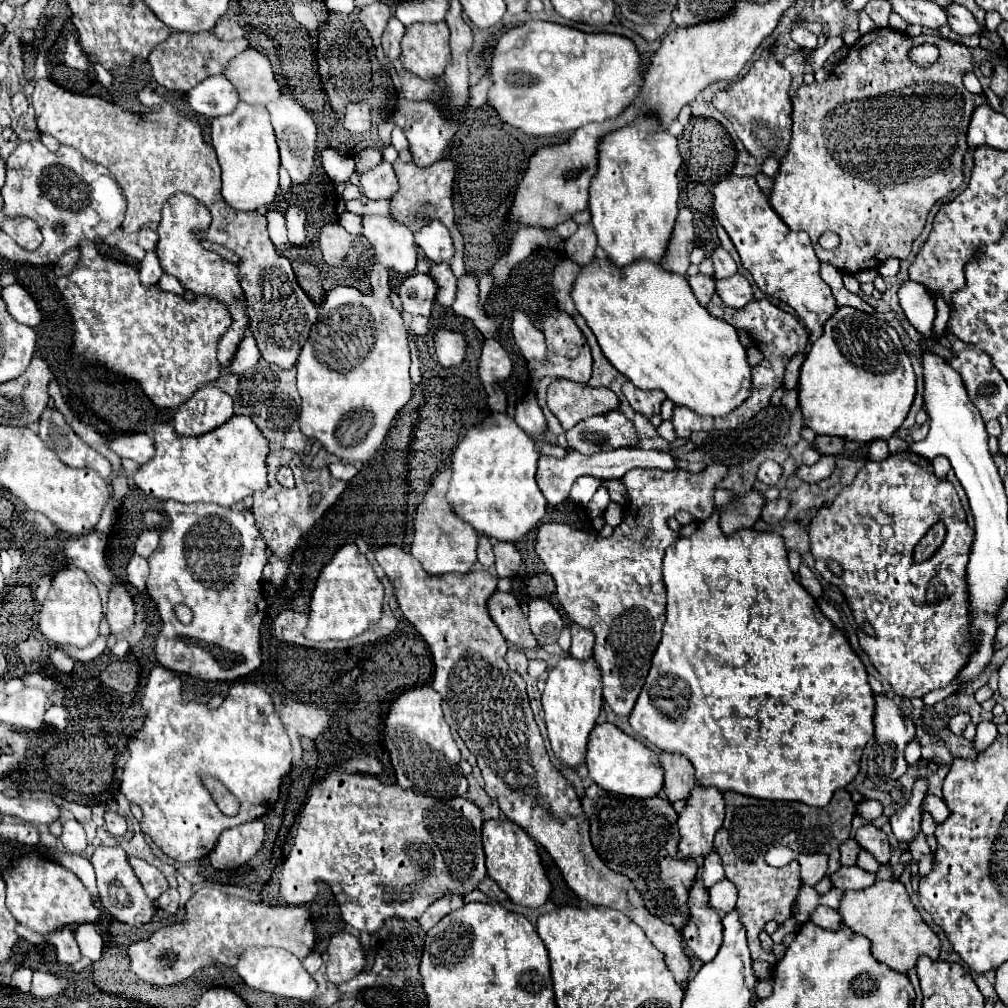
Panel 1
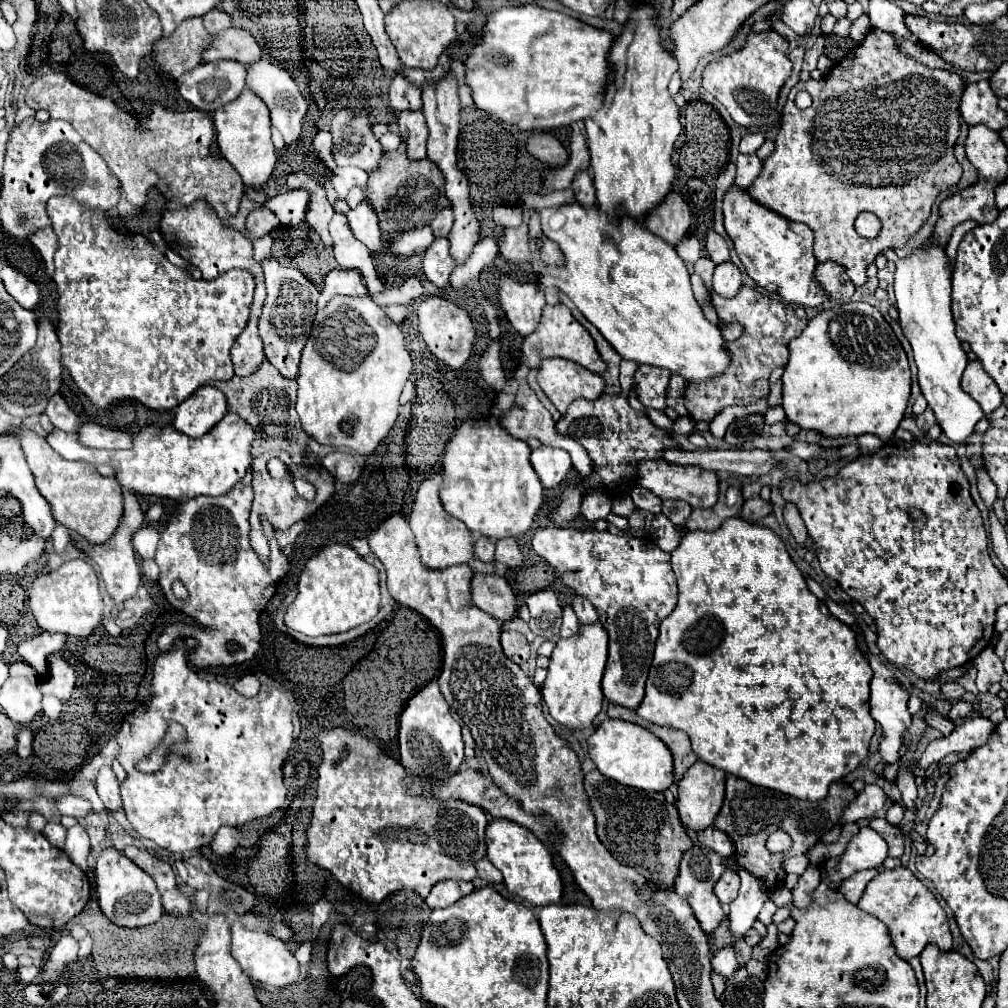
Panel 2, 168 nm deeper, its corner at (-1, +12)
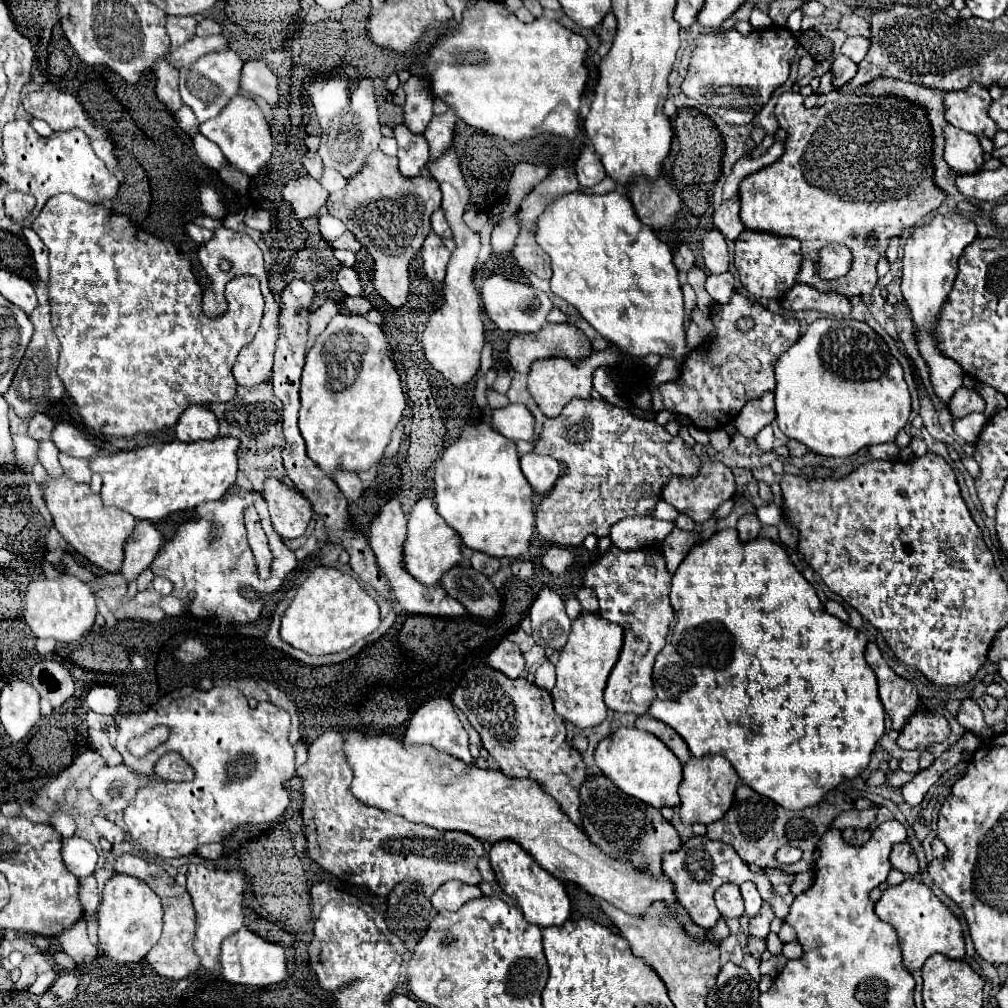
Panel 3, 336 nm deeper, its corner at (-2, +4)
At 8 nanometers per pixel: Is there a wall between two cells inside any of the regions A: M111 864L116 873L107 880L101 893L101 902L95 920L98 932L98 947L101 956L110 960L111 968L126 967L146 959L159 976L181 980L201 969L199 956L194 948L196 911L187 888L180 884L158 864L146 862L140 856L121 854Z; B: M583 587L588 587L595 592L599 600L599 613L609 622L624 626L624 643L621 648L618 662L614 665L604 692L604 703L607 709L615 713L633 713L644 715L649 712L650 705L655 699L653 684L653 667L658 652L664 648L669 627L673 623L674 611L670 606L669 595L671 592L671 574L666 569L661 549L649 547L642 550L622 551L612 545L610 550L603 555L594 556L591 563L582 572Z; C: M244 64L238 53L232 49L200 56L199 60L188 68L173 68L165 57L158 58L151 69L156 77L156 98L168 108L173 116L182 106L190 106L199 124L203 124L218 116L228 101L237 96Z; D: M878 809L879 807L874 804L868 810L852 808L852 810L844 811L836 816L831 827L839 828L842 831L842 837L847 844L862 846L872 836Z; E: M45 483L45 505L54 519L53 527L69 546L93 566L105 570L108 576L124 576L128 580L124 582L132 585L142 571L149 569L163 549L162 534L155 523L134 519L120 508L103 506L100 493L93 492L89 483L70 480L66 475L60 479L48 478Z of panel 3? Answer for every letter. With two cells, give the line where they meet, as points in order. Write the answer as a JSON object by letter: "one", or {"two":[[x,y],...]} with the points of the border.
{"A":{"two":[[116,873],[139,878],[160,901],[162,930],[145,958]]},"B":"one","C":{"two":[[179,69],[178,90],[180,99],[185,104]]},"D":{"two":[[872,828],[846,827],[841,830]]},"E":{"two":[[137,520],[132,533],[124,544],[119,575]]}}

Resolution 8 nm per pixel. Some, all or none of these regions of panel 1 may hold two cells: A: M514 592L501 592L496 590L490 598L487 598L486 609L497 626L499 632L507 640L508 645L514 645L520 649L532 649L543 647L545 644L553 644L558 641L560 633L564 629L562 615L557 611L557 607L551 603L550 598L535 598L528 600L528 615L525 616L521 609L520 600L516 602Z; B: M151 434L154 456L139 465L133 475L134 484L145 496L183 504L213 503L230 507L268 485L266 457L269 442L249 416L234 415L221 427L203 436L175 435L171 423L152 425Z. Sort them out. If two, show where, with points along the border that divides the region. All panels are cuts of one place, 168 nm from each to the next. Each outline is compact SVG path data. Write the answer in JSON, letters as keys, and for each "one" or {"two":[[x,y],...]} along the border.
{"A":{"two":[[527,616],[529,630],[541,646]]},"B":"one"}

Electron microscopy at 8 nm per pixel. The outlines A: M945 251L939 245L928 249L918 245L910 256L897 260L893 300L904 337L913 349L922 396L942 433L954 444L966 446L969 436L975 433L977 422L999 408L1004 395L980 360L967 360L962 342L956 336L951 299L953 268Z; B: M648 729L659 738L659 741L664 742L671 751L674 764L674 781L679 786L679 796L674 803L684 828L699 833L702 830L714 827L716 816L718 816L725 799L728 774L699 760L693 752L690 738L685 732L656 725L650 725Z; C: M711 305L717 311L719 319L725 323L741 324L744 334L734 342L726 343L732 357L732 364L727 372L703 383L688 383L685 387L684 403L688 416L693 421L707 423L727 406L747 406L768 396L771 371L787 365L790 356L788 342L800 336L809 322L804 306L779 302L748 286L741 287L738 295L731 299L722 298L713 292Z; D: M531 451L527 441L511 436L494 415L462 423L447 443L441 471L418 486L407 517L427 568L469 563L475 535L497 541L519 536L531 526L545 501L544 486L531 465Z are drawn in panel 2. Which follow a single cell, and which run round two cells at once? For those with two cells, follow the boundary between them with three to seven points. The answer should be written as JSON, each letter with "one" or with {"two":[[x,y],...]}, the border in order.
{"A":{"two":[[968,361],[962,373],[960,386],[980,406],[984,414]]},"B":{"two":[[697,758],[682,776],[675,781]]},"C":"one","D":{"two":[[441,470],[442,479],[439,496],[442,506],[452,516],[460,519],[475,534]]}}

